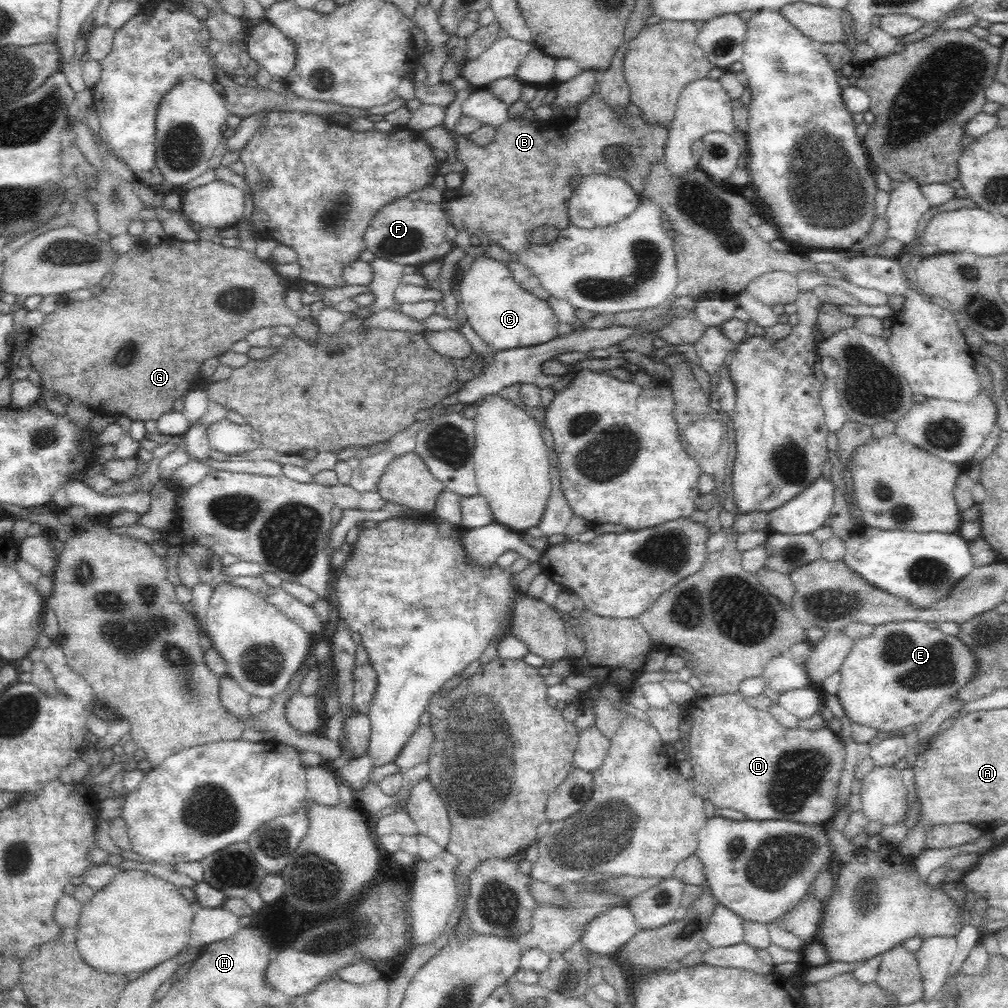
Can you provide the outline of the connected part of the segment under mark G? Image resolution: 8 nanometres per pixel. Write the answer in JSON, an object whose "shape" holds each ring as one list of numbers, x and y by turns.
{"shape":[[164,236,156,246,143,249,138,246,120,254,112,274,110,288,96,298,60,304,54,312,45,314,40,326,29,330,30,368,38,372,42,391,34,403,45,405,48,398,66,394,90,405,100,418,113,412,132,421,158,420,173,410,178,398,199,384,200,365,204,360,231,350,232,344,252,331,282,325,289,326,306,341,315,341,317,337,316,319,300,319,285,305,286,288,271,260,261,260,239,246,226,247,206,239,184,242]]}

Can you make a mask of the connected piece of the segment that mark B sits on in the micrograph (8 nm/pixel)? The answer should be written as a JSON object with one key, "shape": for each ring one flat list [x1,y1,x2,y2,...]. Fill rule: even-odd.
{"shape":[[592,94,586,97,578,106,577,118,572,124,560,126,556,131,550,131,548,125,536,120,528,120,523,116,508,118,500,128,496,129,495,140,486,147,478,147,470,143,467,135,457,134,456,130,448,130,458,146,458,160,465,166,463,183,459,188,446,188,442,192,439,203,446,216,446,222,454,225,456,231,464,227,477,236,483,232,489,240,495,240,510,254,516,254,527,247,529,232,538,227,554,226,558,230,570,225,568,220,568,203,571,197,570,178,572,176,586,176,592,173,604,173,620,177,641,194,643,182,654,163,664,157,666,142,668,141,668,126,646,123,640,114,642,111,634,104,626,106,626,112,619,116,604,102,602,95]]}

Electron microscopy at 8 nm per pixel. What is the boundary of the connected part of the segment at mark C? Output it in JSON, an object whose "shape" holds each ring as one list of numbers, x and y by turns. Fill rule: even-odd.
{"shape":[[473,249,474,260,460,280,464,312,477,337,494,351,536,346,557,336,559,318,546,299,520,289,505,263,484,257,482,249]]}

